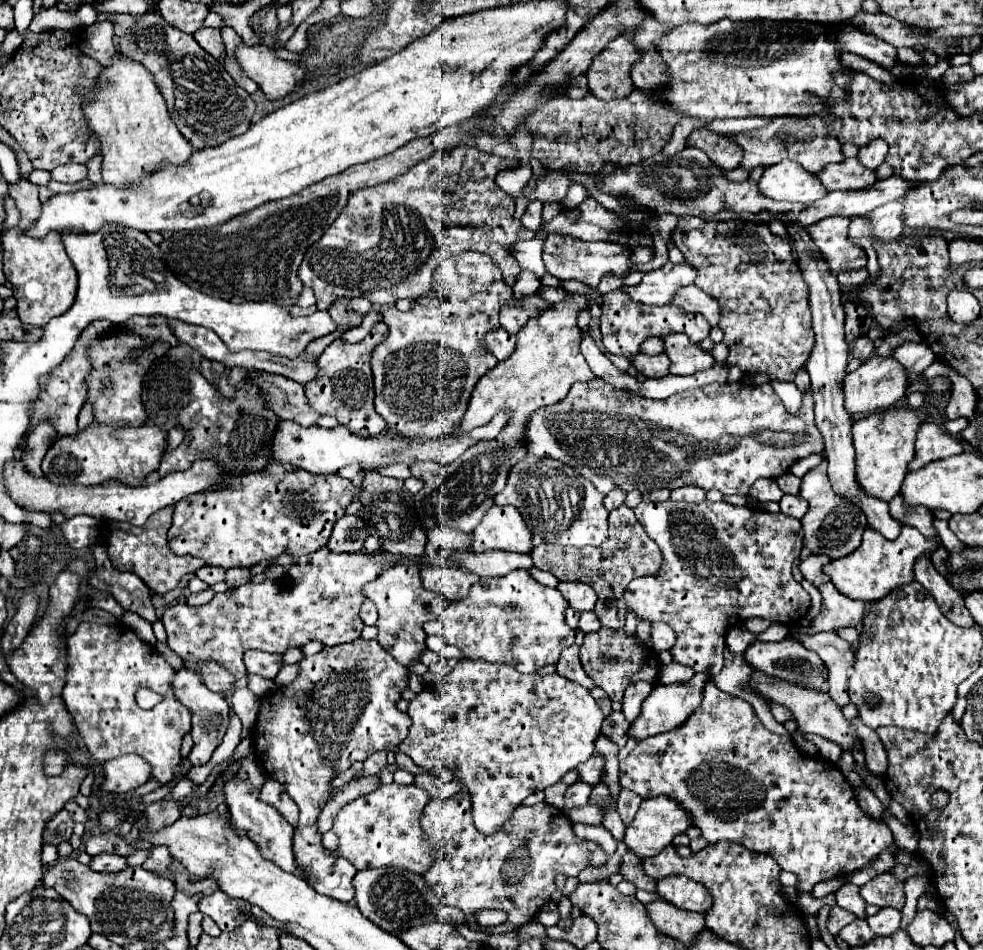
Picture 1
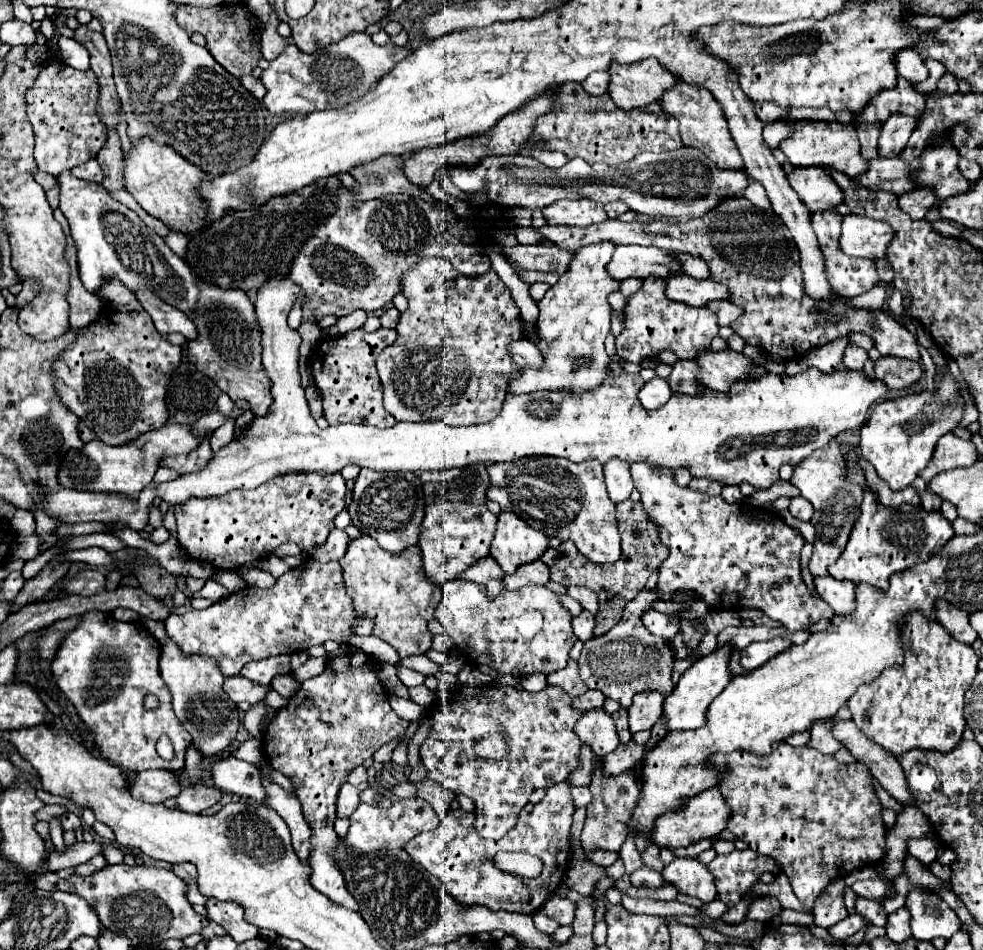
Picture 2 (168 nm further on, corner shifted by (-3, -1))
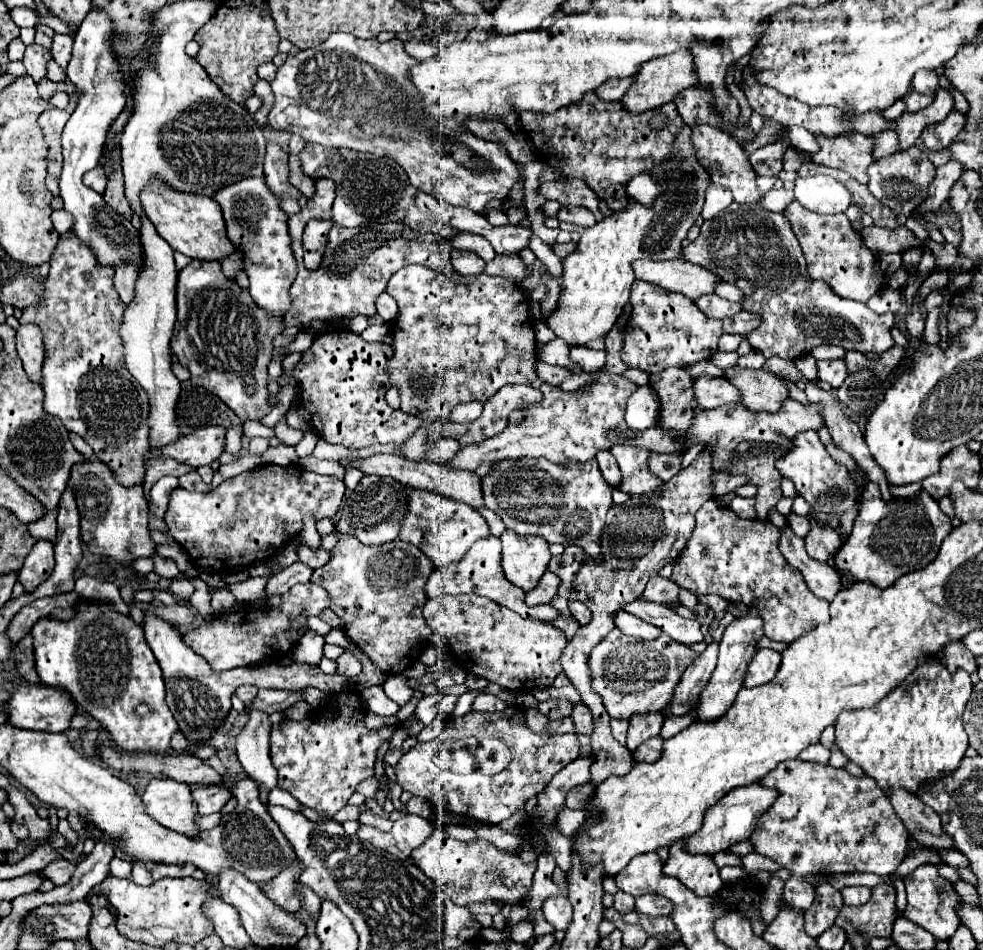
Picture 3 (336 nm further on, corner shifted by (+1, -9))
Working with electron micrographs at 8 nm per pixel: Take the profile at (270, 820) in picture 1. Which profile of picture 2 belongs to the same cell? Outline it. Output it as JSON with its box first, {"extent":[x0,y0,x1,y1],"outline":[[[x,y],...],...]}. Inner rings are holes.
{"extent":[211,755,265,803],"outline":[[[229,755],[211,765],[211,775],[221,791],[243,795],[255,799],[257,803],[265,803],[265,789],[261,785],[261,775],[255,765]]]}

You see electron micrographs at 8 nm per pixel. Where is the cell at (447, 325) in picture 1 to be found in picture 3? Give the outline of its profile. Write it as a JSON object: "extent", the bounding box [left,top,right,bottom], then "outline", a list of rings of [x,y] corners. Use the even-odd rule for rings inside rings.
{"extent":[387,265,537,423],"outline":[[[407,265],[389,279],[387,293],[399,305],[399,317],[393,325],[393,357],[387,363],[387,373],[391,377],[391,387],[399,389],[401,411],[419,417],[425,423],[449,423],[455,405],[487,401],[503,385],[531,385],[537,379],[529,299],[523,297],[517,283],[483,273],[453,281],[427,265]]]}

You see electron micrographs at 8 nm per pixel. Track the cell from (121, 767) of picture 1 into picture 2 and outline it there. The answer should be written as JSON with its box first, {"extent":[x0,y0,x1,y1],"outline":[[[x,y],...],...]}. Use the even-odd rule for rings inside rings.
{"extent":[131,769,183,803],"outline":[[[149,769],[137,773],[131,785],[131,795],[145,803],[163,803],[171,797],[177,797],[181,789],[183,787],[175,773],[165,769]]]}

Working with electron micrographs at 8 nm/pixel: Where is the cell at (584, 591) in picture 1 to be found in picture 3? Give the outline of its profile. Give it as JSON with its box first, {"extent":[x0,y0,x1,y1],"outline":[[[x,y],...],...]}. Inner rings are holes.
{"extent":[569,601,591,625],"outline":[[[569,601],[569,611],[571,611],[571,615],[581,623],[581,625],[585,625],[585,623],[589,623],[591,621],[591,611],[585,607],[585,603],[581,603],[581,601]]]}

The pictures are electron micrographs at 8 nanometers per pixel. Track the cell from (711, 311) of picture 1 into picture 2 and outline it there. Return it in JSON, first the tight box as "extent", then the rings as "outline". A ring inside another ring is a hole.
{"extent":[719,301,743,327],"outline":[[[725,301],[725,303],[719,303],[719,327],[723,327],[723,325],[731,325],[737,317],[741,317],[743,315],[743,311],[741,311],[741,307],[735,307],[735,303],[731,303],[731,301]]]}

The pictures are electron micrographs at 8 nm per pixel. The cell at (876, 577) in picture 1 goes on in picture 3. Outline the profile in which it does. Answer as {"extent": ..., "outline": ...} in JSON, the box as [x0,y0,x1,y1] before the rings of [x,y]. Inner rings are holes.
{"extent":[835,483,951,589],"outline":[[[867,483],[853,529],[835,557],[835,571],[839,575],[849,575],[853,581],[871,581],[875,587],[885,589],[893,585],[897,577],[927,567],[937,557],[937,551],[951,529],[951,519],[927,491],[921,491],[917,497],[885,503],[877,483]]]}

